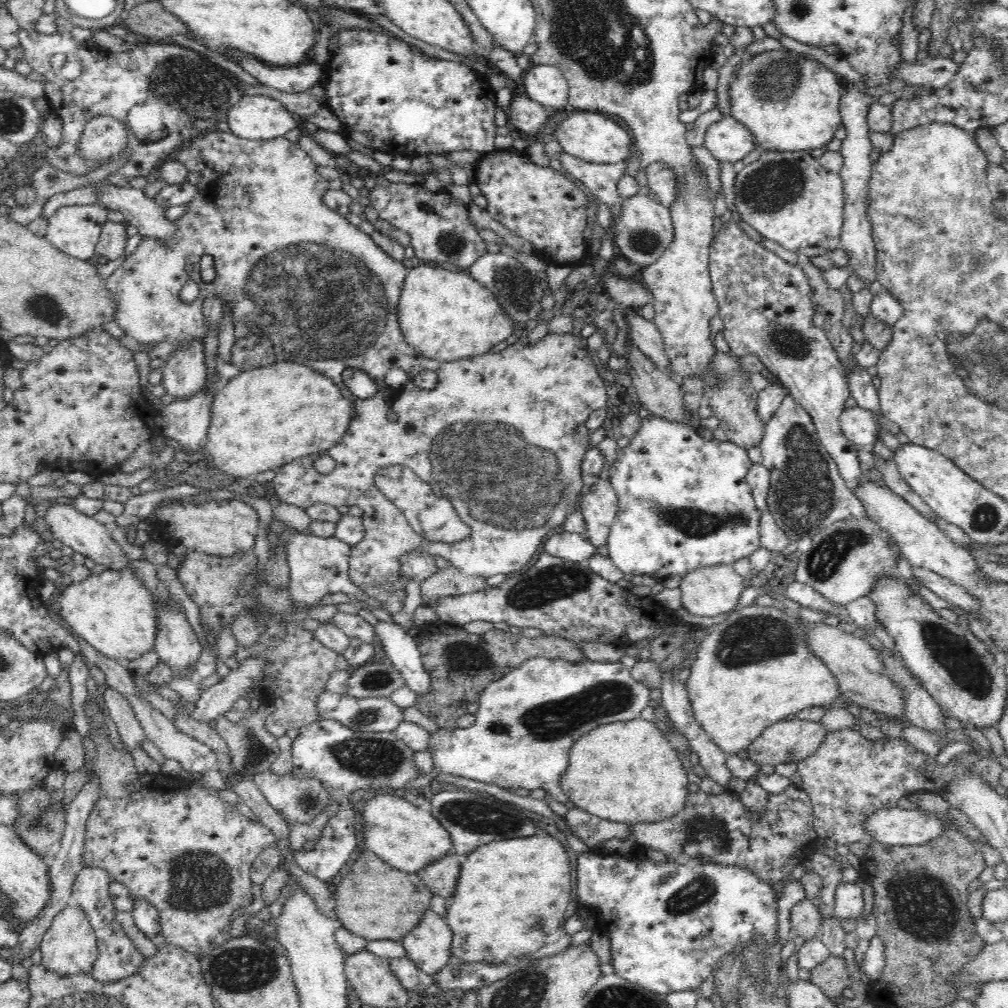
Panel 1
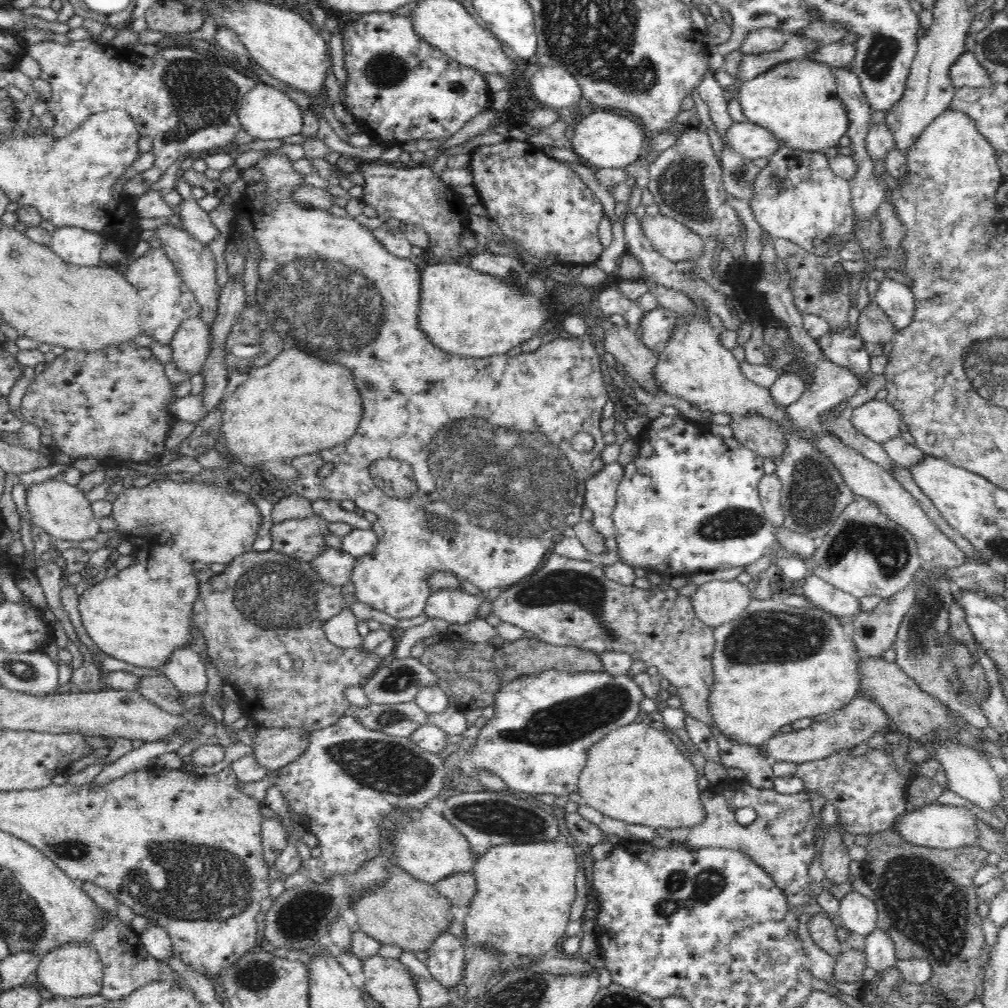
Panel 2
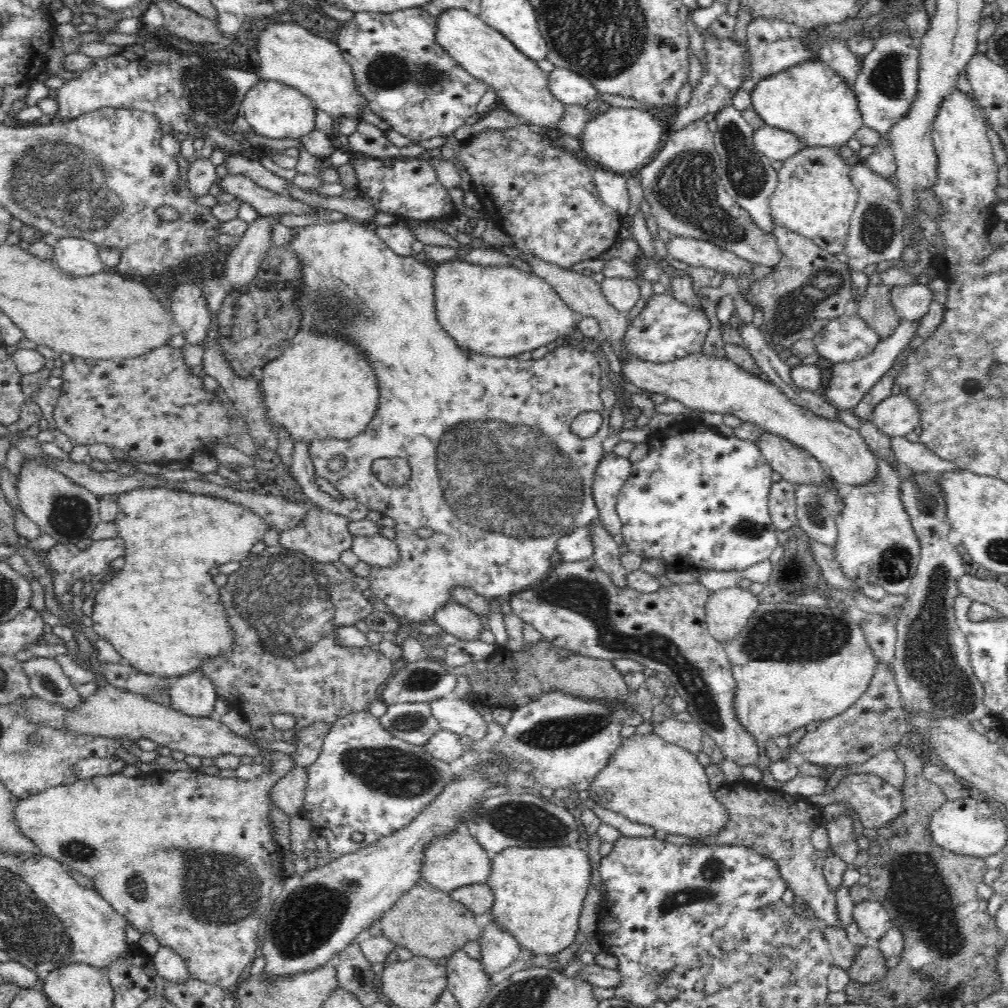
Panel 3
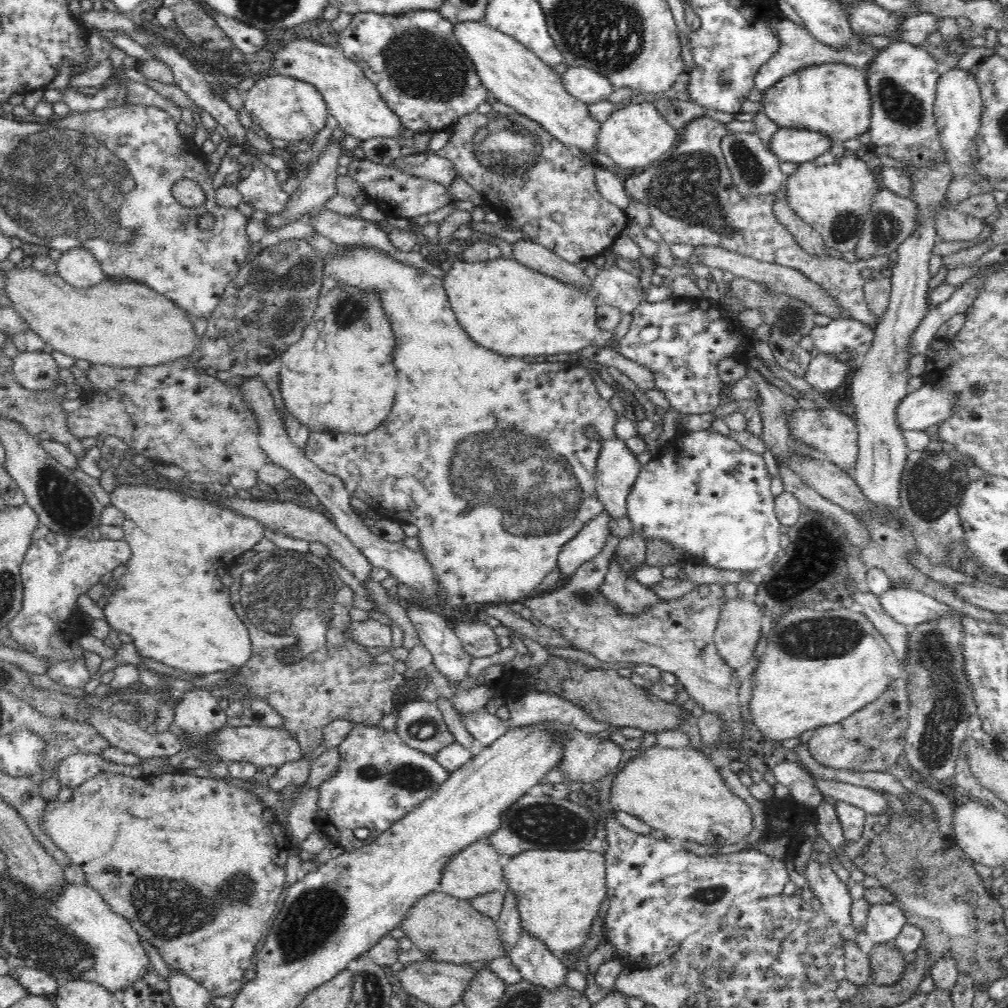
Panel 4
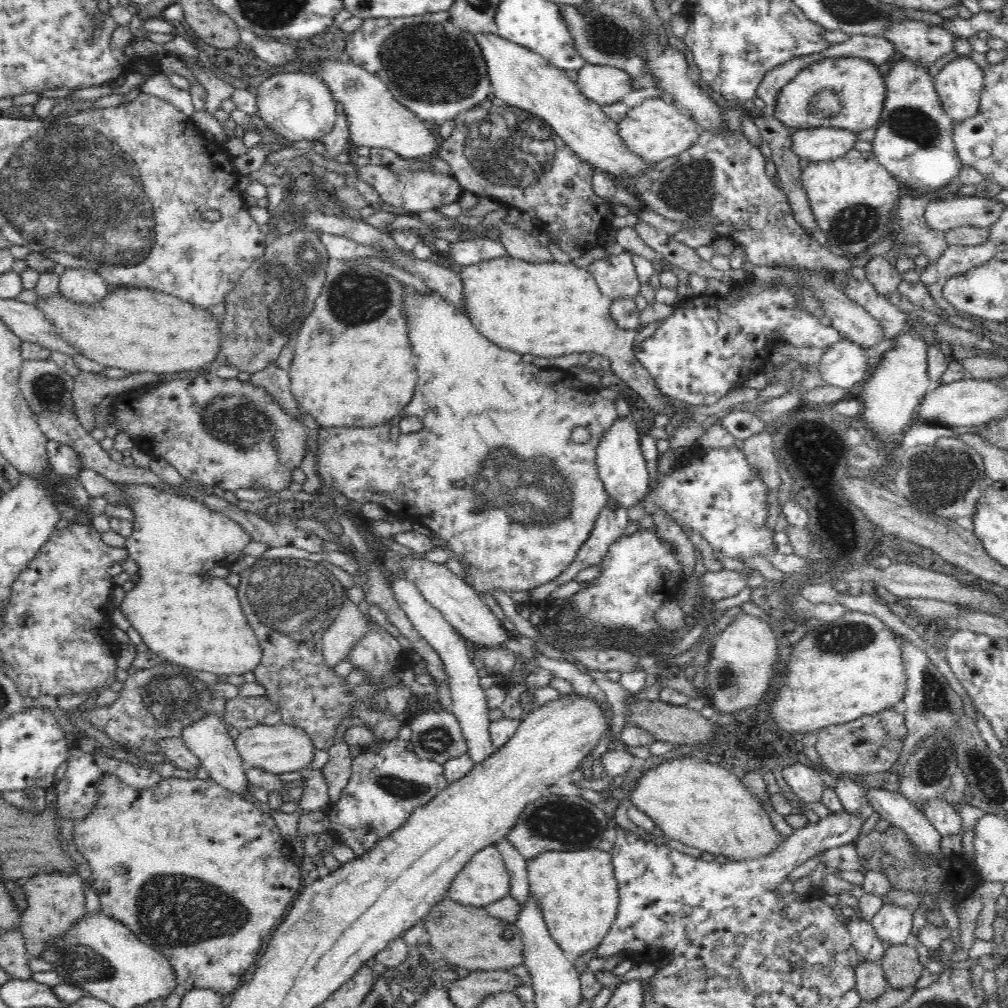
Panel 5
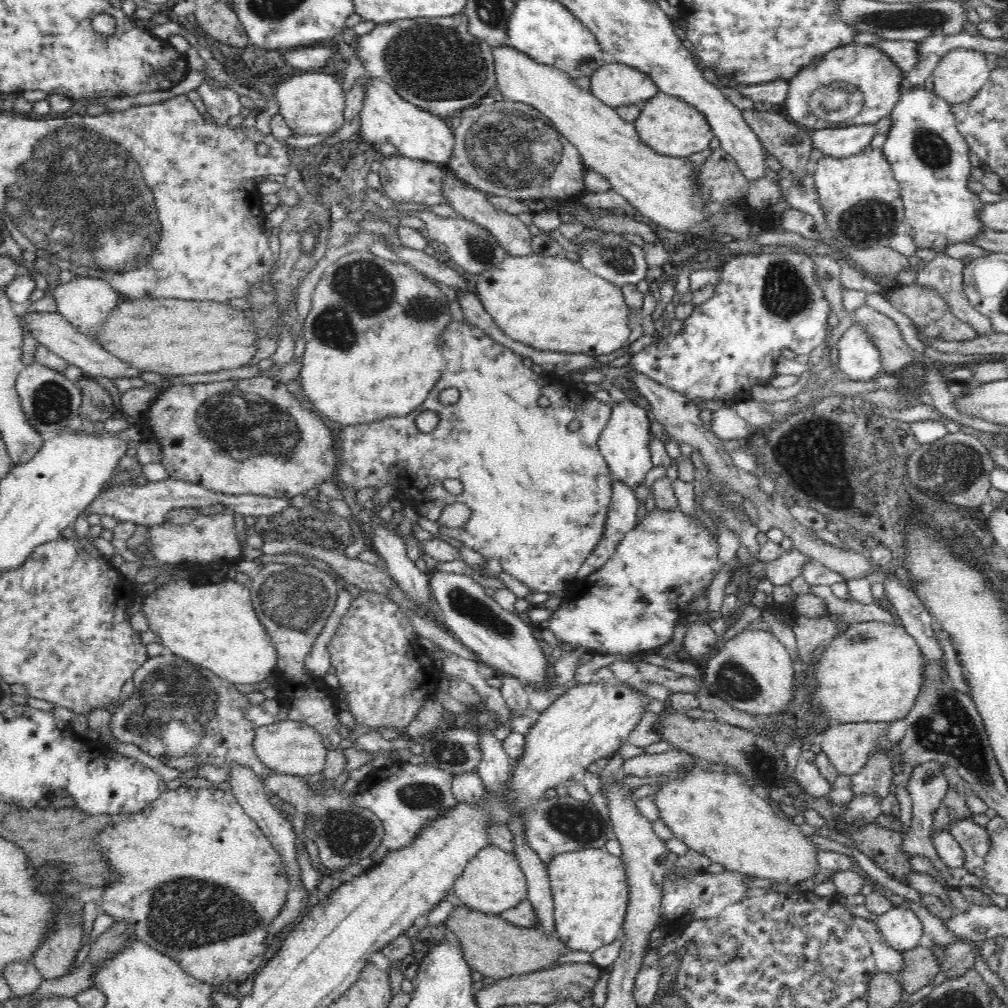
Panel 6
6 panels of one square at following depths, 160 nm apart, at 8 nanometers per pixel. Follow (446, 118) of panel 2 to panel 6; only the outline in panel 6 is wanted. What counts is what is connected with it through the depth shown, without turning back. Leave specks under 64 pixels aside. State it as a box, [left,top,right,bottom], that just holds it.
[351,12,497,118]

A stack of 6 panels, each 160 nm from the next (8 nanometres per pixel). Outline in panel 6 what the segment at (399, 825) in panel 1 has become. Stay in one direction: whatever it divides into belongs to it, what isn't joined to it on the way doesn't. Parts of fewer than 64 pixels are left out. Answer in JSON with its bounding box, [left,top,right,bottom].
[452,845,527,916]

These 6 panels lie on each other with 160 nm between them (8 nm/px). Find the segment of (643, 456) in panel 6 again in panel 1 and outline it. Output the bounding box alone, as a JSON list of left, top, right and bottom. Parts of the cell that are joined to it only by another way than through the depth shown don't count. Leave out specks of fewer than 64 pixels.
[581,479,617,546]

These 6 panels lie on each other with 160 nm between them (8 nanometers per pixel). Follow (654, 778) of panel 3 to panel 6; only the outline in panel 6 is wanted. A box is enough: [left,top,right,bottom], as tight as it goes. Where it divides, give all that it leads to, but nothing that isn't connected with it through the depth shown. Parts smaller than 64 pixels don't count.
[652,769,818,884]

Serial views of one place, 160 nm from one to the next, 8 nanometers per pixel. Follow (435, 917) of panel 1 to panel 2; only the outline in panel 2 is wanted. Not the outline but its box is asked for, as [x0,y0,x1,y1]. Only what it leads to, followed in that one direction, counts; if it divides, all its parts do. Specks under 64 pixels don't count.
[425,931,465,987]

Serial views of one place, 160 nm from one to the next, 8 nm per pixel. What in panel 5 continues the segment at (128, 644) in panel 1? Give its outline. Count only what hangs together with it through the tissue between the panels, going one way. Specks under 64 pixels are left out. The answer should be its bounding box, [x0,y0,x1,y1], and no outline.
[119,485,262,676]

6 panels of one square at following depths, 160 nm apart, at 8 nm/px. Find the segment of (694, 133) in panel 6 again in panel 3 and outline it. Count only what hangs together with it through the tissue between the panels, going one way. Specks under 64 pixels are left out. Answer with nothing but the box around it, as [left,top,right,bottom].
[580,108,667,175]

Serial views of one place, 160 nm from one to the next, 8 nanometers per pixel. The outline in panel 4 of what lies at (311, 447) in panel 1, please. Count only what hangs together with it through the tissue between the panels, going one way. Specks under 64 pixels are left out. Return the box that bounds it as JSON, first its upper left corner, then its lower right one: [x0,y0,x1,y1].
[280,284,400,434]

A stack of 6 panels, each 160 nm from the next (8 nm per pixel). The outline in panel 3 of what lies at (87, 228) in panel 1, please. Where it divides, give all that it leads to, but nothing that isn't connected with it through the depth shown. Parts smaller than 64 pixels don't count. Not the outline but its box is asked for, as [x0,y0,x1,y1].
[53,237,105,277]

